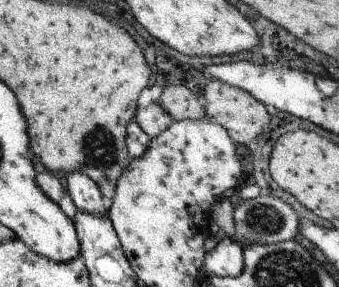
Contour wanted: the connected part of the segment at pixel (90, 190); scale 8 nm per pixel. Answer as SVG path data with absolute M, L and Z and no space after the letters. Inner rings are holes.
M81 170L66 173L61 178L73 205L82 212L105 214L107 202L92 179Z

